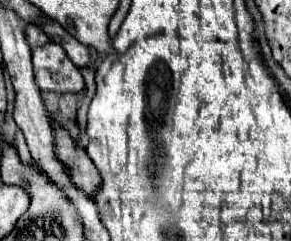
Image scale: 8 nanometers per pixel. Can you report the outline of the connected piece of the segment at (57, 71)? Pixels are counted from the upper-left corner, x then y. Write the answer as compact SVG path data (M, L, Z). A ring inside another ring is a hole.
M54 43L32 49L34 79L40 91L54 93L78 93L84 87L84 79L76 65L68 59L64 49Z

